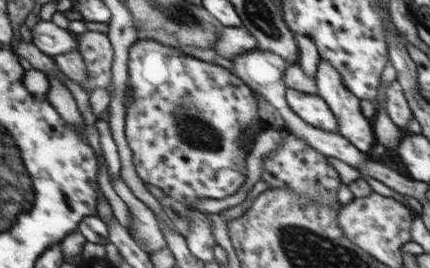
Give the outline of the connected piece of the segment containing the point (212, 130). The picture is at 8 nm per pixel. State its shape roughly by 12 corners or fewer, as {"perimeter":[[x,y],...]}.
{"perimeter":[[152,39],[129,49],[145,184],[230,197],[264,124],[249,85]]}

